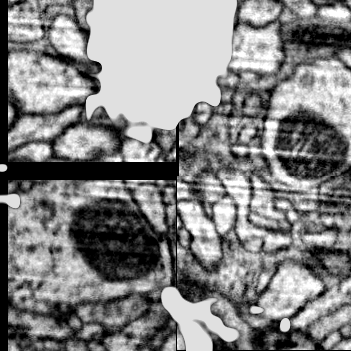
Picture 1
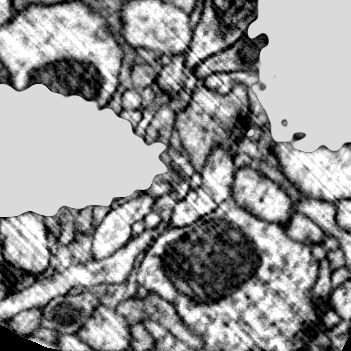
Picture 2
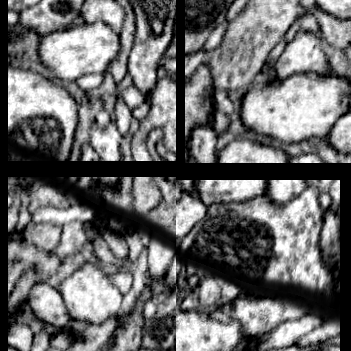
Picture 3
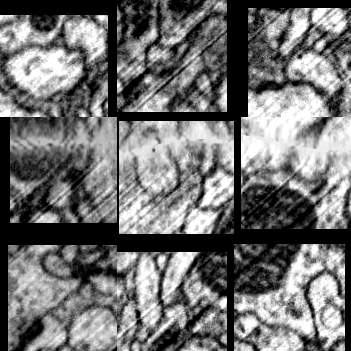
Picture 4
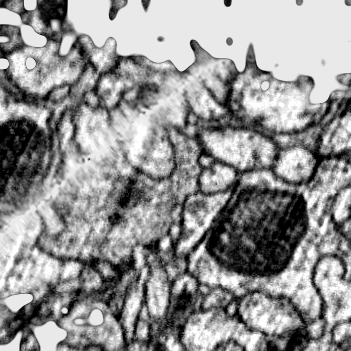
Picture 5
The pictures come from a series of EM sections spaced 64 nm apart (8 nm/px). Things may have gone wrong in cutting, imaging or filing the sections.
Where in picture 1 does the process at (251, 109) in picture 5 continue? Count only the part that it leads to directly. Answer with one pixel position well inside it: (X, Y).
(35, 83)

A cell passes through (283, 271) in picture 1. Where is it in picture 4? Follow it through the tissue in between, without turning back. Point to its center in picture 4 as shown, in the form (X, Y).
(95, 330)

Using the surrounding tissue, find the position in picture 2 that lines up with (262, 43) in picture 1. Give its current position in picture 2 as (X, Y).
(159, 19)

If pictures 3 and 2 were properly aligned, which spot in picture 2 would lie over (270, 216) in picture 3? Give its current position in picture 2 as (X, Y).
(269, 244)

